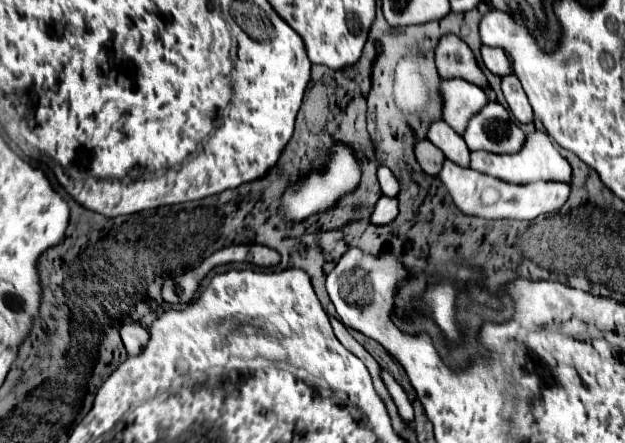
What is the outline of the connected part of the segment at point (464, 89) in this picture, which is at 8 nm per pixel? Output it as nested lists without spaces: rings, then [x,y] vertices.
[[[465,79],[443,81],[441,93],[445,99],[443,121],[449,123],[459,135],[465,133],[469,119],[489,103],[485,91]]]

